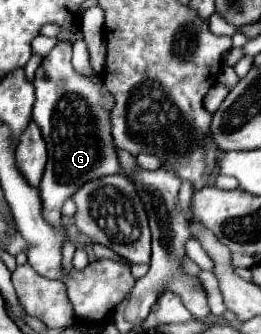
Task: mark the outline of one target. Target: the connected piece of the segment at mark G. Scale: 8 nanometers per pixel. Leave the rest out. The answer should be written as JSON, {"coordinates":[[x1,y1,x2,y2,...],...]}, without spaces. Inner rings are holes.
{"coordinates":[[57,43,43,59,35,73,35,105,33,121,43,133,47,143,49,161,39,185,43,201,43,217,49,225,63,233,63,245,69,243,69,235,61,223,63,203,87,181,119,173,119,161,111,139,109,113,101,107,101,85,75,73,71,67,71,45]]}

